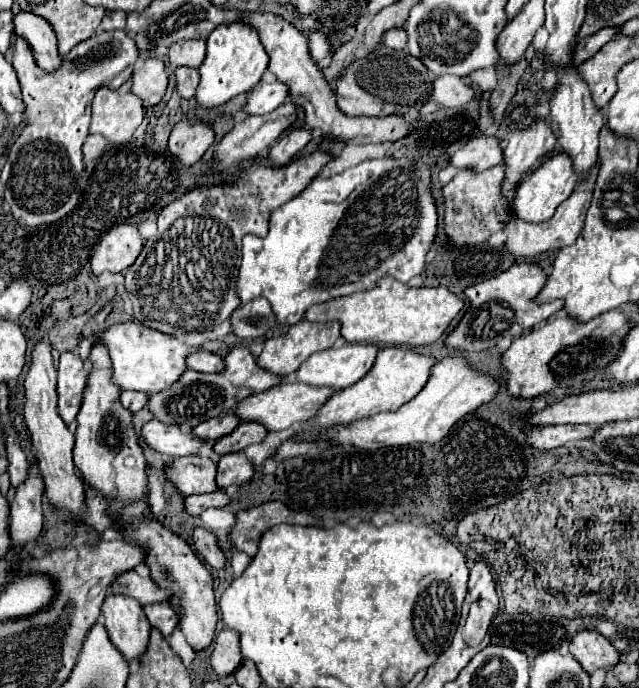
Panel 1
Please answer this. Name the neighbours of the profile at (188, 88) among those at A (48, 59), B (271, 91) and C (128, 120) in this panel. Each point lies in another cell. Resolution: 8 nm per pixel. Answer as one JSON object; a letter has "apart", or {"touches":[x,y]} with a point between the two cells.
{"A":"apart","B":"apart","C":"apart"}

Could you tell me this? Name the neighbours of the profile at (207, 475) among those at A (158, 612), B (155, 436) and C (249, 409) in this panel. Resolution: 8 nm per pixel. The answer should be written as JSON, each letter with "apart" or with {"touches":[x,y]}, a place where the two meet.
{"A":"apart","B":{"touches":[183,455]},"C":"apart"}

